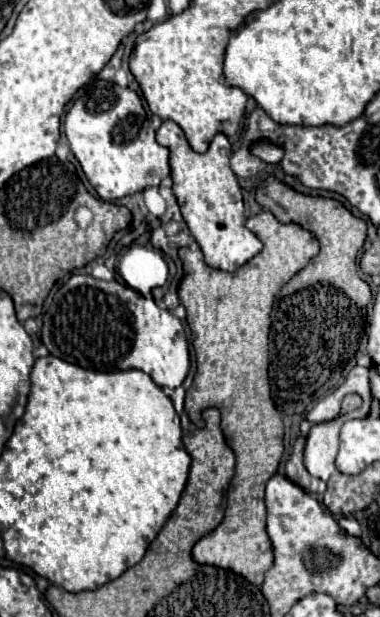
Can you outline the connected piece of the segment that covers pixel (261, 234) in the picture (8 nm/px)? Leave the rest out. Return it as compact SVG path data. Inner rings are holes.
M243 210L198 240L202 251L190 247L180 249L184 279L180 283L178 297L188 313L186 319L192 331L192 345L198 365L194 383L186 391L184 409L188 417L198 423L202 409L220 407L224 437L236 453L234 479L244 479L230 491L228 497L234 501L226 507L222 523L194 545L192 555L198 563L232 569L234 573L246 577L252 585L262 585L264 573L274 561L274 549L266 533L264 485L276 475L284 451L284 425L270 399L266 375L270 309L280 287L304 269L314 255L318 255L320 243L316 235L302 225L280 223L270 211L248 217L246 225L244 221ZM236 501L244 501L244 505L232 507ZM234 511L242 511L242 519L232 517Z

